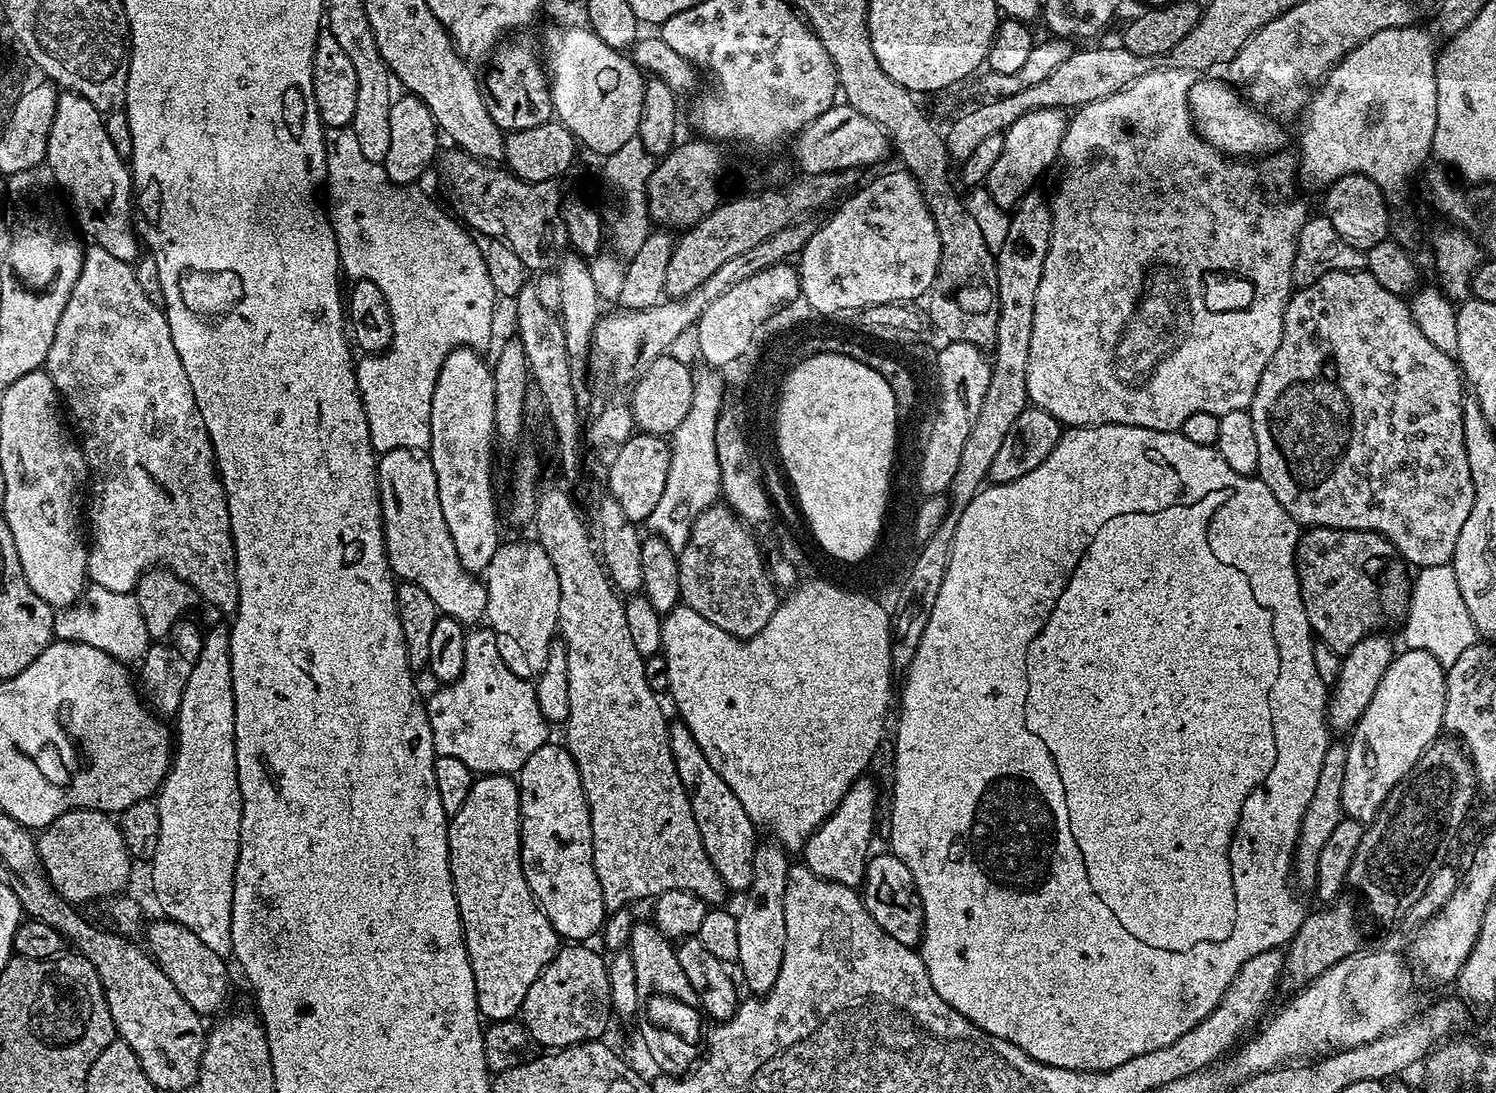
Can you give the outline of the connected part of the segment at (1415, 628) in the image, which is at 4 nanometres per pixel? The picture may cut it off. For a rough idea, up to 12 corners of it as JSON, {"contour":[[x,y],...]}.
{"contour":[[1451,565],[1422,568],[1405,645],[1447,668],[1478,633]]}

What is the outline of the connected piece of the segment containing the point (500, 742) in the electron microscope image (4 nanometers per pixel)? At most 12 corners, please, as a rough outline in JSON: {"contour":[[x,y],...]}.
{"contour":[[488,626],[427,697],[437,756],[516,774],[550,725]]}

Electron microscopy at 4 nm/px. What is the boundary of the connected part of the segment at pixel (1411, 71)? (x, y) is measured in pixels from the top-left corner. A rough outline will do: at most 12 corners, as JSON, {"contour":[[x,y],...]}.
{"contour":[[1378,30],[1311,93],[1298,172],[1377,184],[1416,250],[1438,44]]}

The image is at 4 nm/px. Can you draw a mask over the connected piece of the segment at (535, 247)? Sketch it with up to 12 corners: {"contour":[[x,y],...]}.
{"contour":[[459,150],[439,157],[451,211],[533,273],[557,263],[556,180]]}

